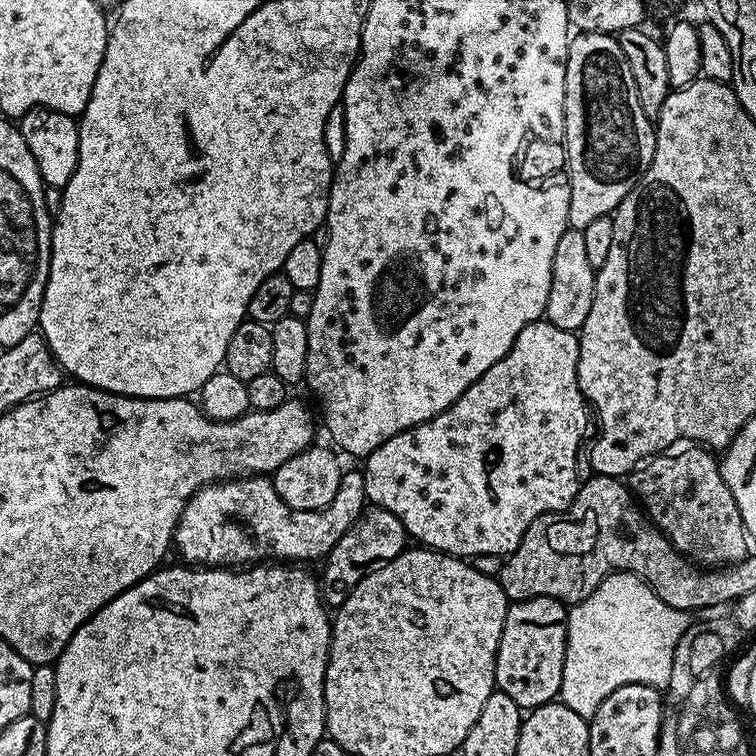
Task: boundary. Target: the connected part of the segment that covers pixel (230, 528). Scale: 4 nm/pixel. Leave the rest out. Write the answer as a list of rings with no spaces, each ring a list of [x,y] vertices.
[[[345,471],[340,478],[338,494],[334,494],[334,502],[318,510],[294,510],[282,502],[278,490],[267,475],[242,476],[238,480],[226,480],[207,484],[199,488],[186,502],[182,514],[178,518],[174,537],[175,551],[180,551],[181,561],[192,566],[205,568],[226,568],[240,566],[243,560],[248,562],[308,562],[304,560],[323,561],[330,549],[350,530],[354,521],[363,514],[368,504],[368,495],[364,485],[363,471]]]

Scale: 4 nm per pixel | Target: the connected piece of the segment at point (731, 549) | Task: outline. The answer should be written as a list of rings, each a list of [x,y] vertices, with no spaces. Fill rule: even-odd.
[[[688,446],[677,456],[657,454],[630,476],[630,491],[642,505],[649,520],[668,537],[668,540],[685,558],[700,566],[727,566],[743,560],[750,552],[750,541],[744,531],[742,514],[738,514],[738,502],[726,486],[720,473],[717,457],[707,447]]]

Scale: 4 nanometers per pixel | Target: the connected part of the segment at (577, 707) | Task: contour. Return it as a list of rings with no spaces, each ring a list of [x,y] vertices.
[[[611,572],[592,593],[578,604],[568,608],[568,640],[562,666],[562,686],[559,703],[574,714],[591,721],[592,715],[618,690],[618,686],[649,684],[664,690],[672,680],[672,667],[676,664],[676,647],[688,628],[689,613],[666,606],[652,587],[633,572]]]

